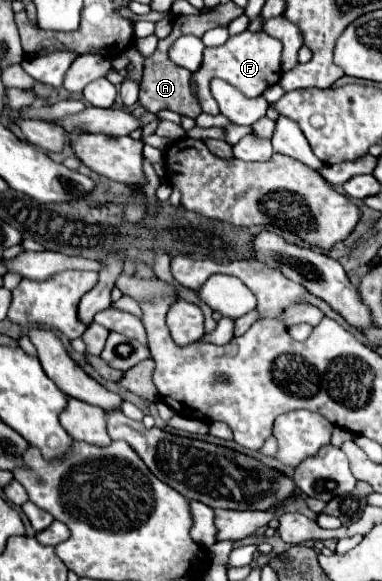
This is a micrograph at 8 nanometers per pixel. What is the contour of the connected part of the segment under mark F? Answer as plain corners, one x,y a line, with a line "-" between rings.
247,29
247,31
239,33
239,35
229,37
219,47
207,47
203,57
205,57
205,61
193,73
193,79
197,83
201,109
205,113
209,113
209,115
219,115
219,105
217,105
217,101
211,95
211,89
209,89
209,83
211,83
213,77
219,77
219,79
227,81
229,85
239,89
245,97
259,97
269,85
275,85
279,81
279,75
281,75
281,67
279,67
281,43
277,39
273,39
273,37
267,37
265,31
253,33
253,31

